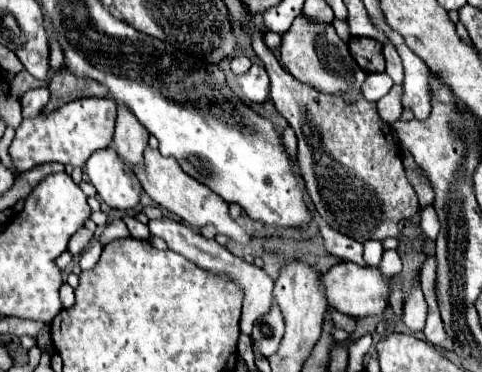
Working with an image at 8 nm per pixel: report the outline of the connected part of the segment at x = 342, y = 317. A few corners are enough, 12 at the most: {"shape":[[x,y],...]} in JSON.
{"shape":[[336,310],[328,311],[338,329],[351,334],[356,328],[356,319]]}

